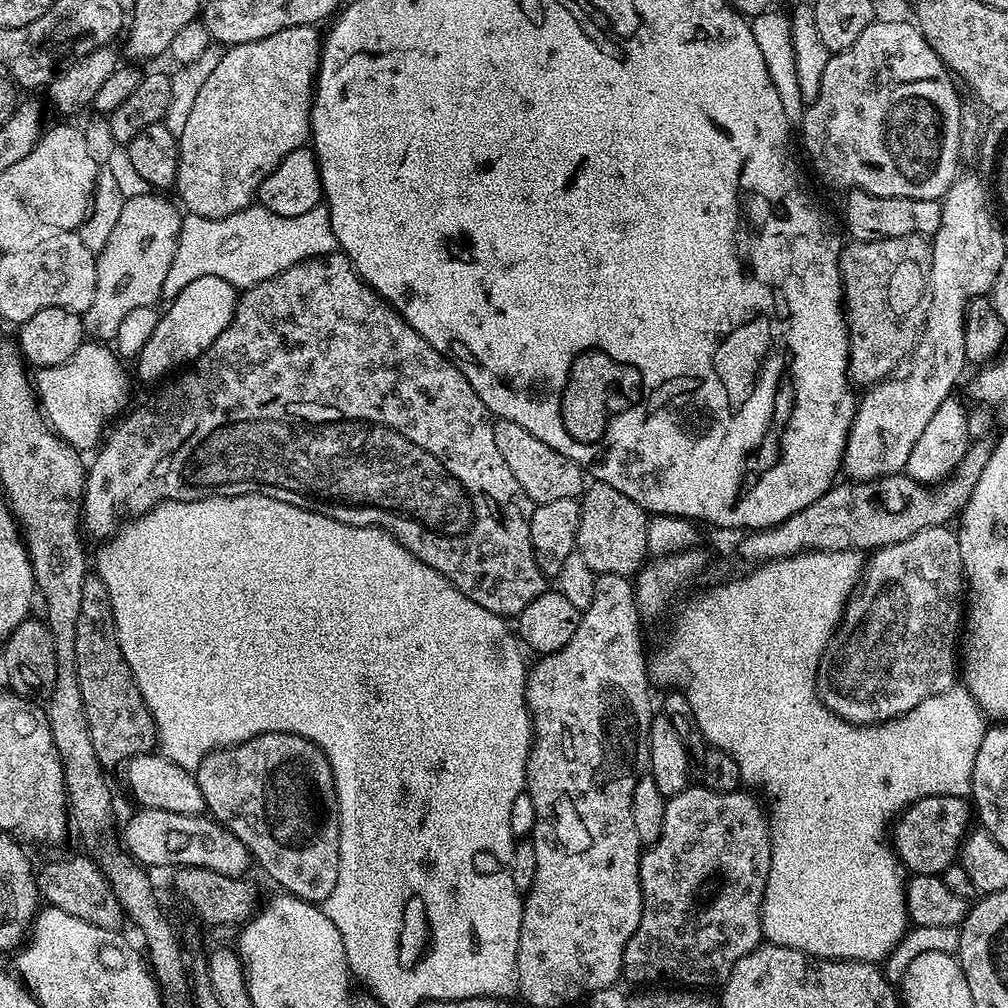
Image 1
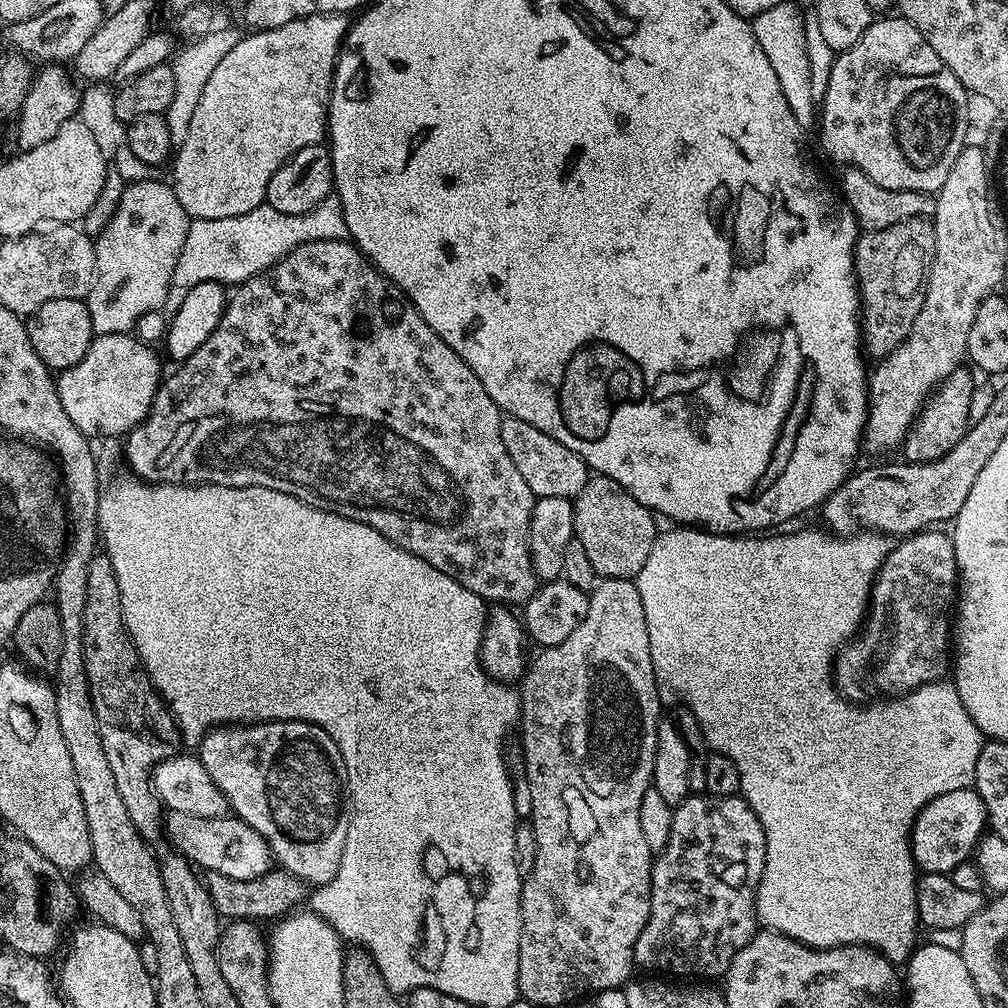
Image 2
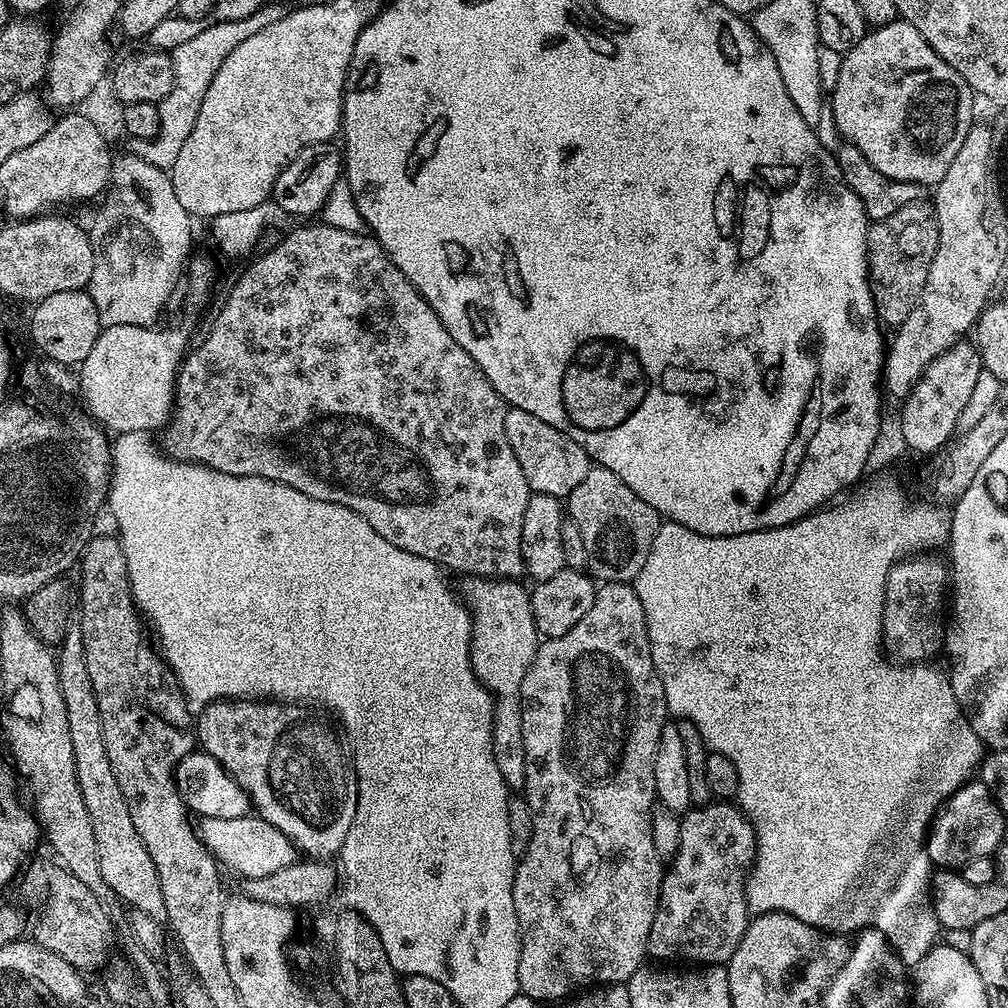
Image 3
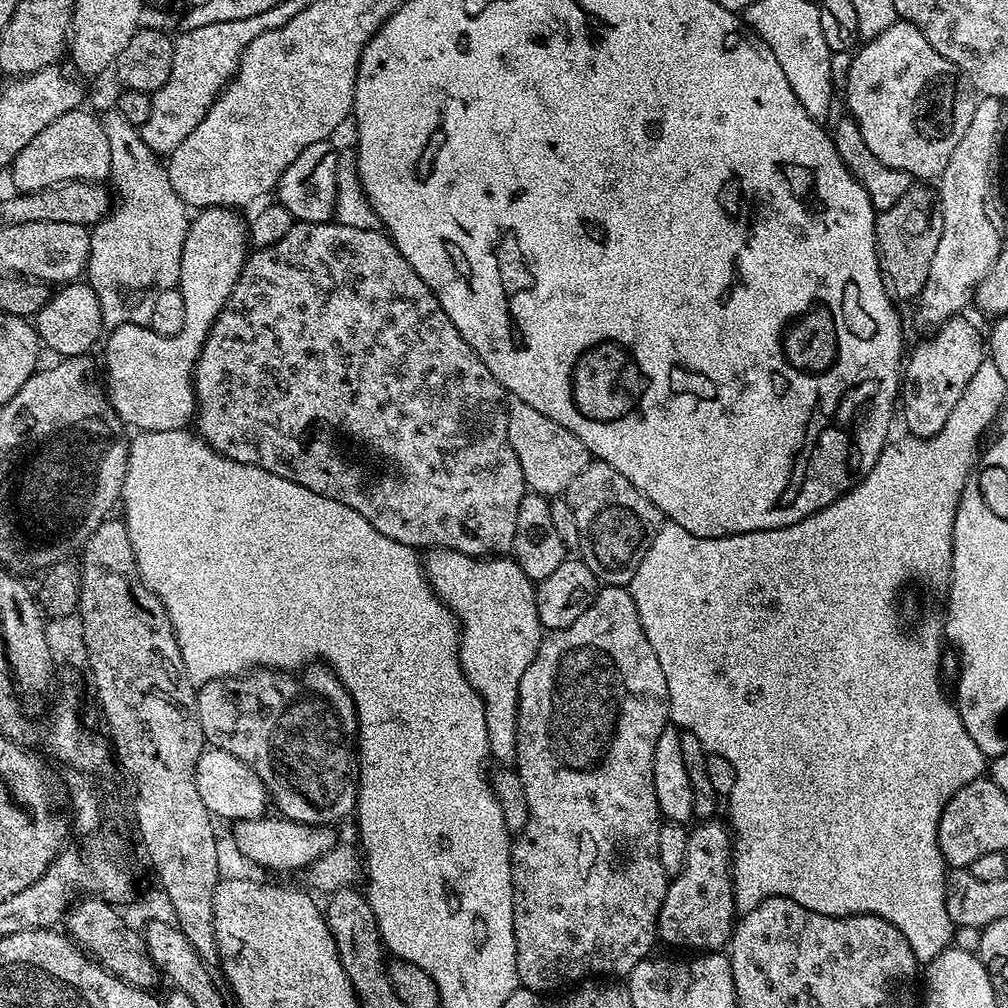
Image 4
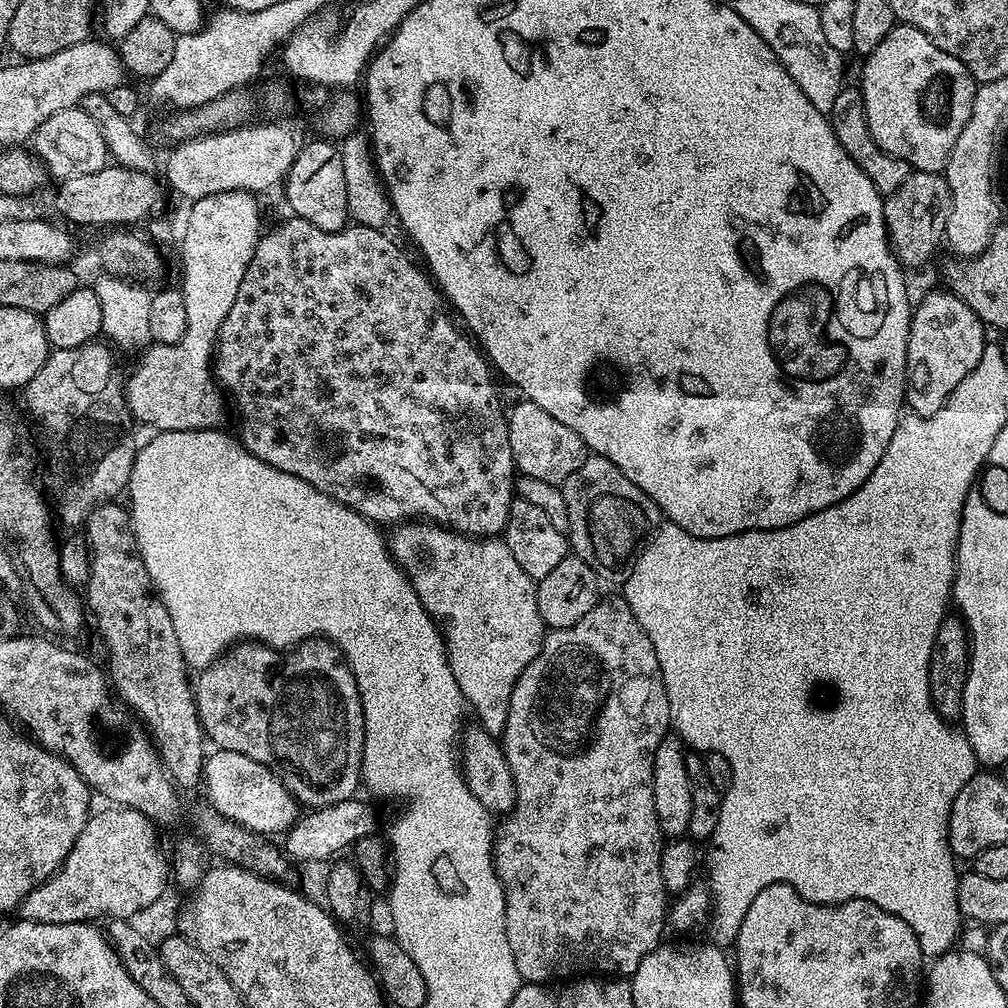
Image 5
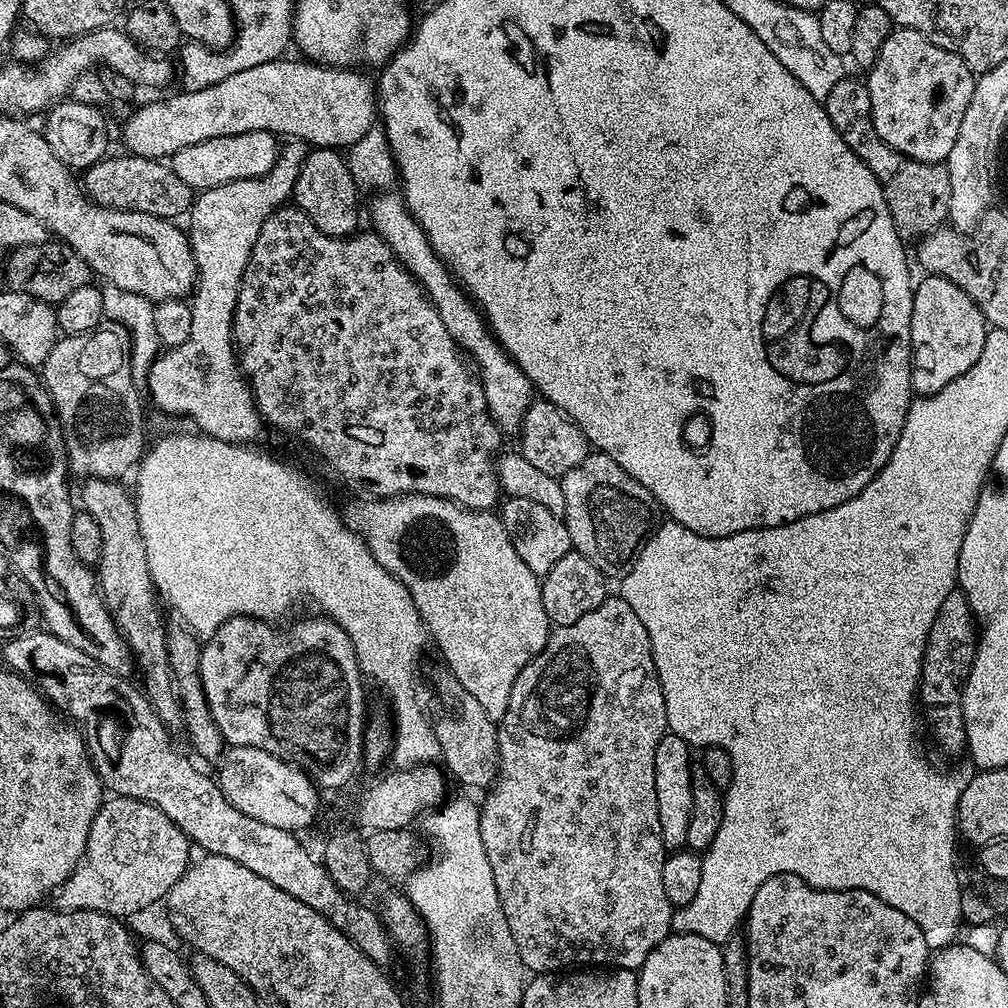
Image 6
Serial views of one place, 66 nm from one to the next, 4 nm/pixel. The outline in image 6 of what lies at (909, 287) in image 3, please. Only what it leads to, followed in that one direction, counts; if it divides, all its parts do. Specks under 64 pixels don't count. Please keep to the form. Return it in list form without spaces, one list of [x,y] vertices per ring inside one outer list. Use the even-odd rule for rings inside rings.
[[[908,160],[894,178],[886,182],[884,197],[897,229],[905,237],[923,238],[948,220],[950,210],[950,174],[943,163]]]

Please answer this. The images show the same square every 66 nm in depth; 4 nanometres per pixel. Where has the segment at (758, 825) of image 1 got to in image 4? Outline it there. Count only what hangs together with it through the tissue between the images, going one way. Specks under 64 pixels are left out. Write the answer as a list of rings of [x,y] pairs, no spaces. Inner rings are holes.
[[[719,819],[699,821],[688,833],[686,842],[686,862],[677,876],[671,877],[666,890],[666,898],[662,898],[662,910],[658,914],[656,935],[672,948],[697,948],[700,954],[721,951],[731,941],[732,930],[738,919],[732,893],[732,850],[733,837],[729,829],[719,824]]]

